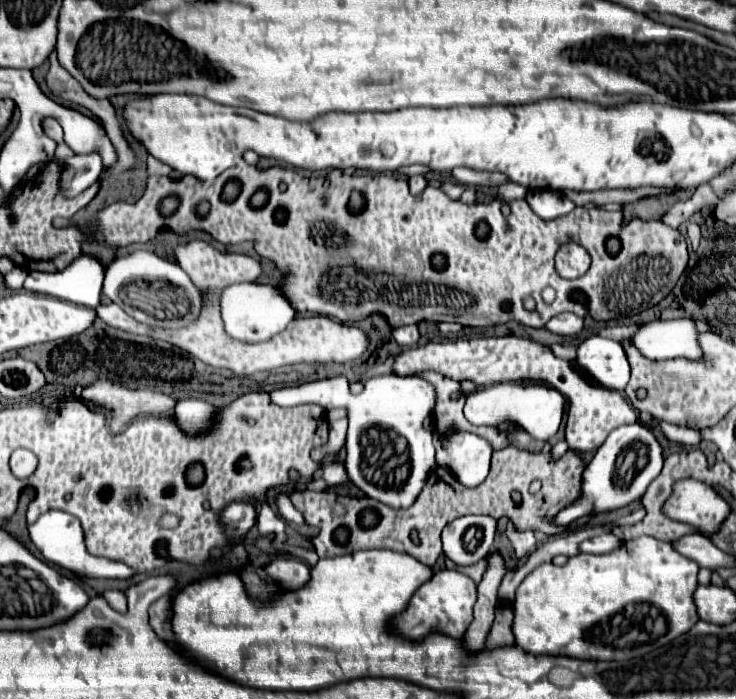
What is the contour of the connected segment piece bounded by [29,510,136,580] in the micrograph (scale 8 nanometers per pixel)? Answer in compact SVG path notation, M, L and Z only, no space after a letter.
M49 510L45 514L41 514L31 526L29 526L29 534L31 534L31 540L33 544L41 550L41 554L45 556L45 560L57 564L57 566L63 566L71 572L77 572L77 574L85 574L89 578L111 578L111 580L129 580L136 572L124 564L123 562L117 562L115 560L109 560L109 558L97 558L97 556L91 556L87 550L85 550L85 544L83 544L83 529L79 520L67 512L59 512L59 510Z

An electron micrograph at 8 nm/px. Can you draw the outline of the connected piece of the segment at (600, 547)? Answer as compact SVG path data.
M601 534L601 536L595 536L595 538L589 538L585 542L581 542L579 546L579 552L587 554L607 554L607 552L613 552L615 548L619 548L621 540L613 534Z

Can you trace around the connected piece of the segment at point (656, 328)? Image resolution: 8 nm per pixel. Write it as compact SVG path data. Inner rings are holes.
M657 320L641 324L629 340L645 358L653 362L687 358L711 366L699 346L699 332L693 320Z

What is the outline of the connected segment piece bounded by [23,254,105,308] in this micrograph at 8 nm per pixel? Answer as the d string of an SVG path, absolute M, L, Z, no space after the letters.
M81 256L61 272L29 272L23 288L59 300L97 308L103 284L103 266L93 256Z

